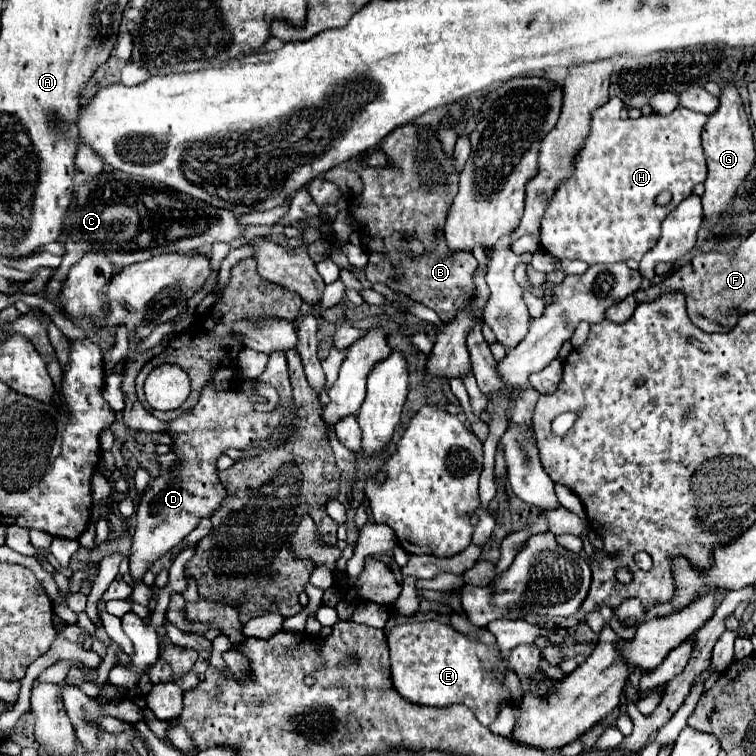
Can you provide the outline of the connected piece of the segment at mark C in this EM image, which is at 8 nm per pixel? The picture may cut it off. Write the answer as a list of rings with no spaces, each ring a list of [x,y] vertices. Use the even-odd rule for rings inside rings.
[[[112,170],[112,172],[100,172],[98,176],[90,178],[88,182],[80,184],[74,190],[74,198],[72,204],[68,208],[66,214],[66,242],[64,242],[64,256],[62,256],[62,264],[54,270],[54,276],[50,278],[50,282],[44,288],[44,298],[56,298],[58,290],[68,274],[68,270],[84,256],[88,254],[94,246],[104,246],[104,254],[112,260],[112,264],[116,268],[124,268],[130,266],[134,262],[146,260],[150,256],[158,256],[158,254],[166,254],[166,252],[178,252],[178,250],[196,250],[214,242],[232,242],[234,238],[240,238],[244,234],[246,226],[240,224],[238,216],[230,210],[224,208],[216,208],[210,206],[202,200],[194,200],[188,194],[170,190],[166,186],[162,188],[146,188],[144,182],[140,178],[122,174],[120,170]],[[114,226],[120,226],[118,232],[114,232]]]

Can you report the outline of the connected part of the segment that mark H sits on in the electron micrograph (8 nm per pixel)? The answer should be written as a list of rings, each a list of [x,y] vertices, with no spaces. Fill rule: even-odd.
[[[611,97],[608,104],[598,108],[592,116],[590,136],[576,160],[576,172],[570,180],[558,186],[554,198],[546,206],[542,216],[542,246],[558,258],[584,260],[588,266],[594,264],[612,264],[618,260],[636,260],[644,256],[646,250],[654,246],[660,234],[662,220],[692,194],[692,188],[706,180],[706,158],[700,142],[700,132],[706,124],[706,116],[684,106],[678,106],[672,114],[648,114],[636,120],[622,120],[620,112],[623,102]],[[668,190],[672,200],[666,206],[656,204],[656,196]]]

